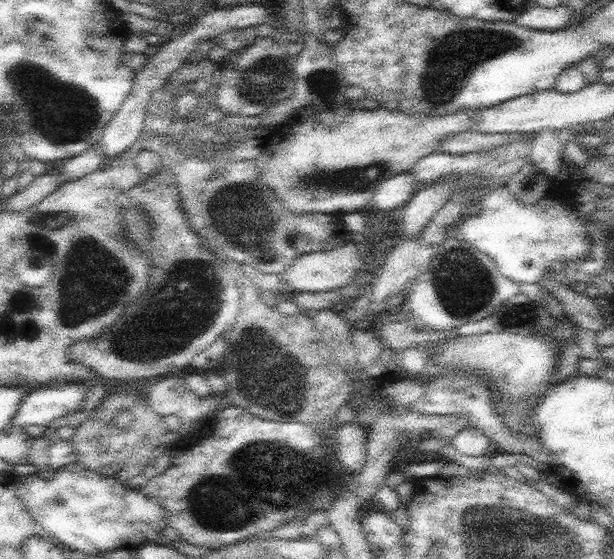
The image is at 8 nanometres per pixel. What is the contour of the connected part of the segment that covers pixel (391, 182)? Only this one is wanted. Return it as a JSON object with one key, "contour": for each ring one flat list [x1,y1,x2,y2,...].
{"contour":[[410,171,390,177,387,181,379,184,379,188,375,191,372,207,391,211,391,209,406,205,414,197,413,191,415,189,413,189,413,185,415,183,417,181]]}

